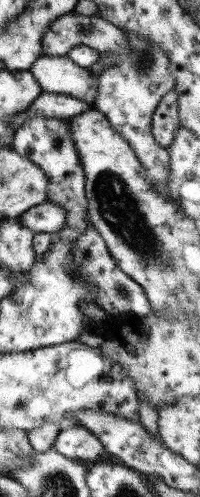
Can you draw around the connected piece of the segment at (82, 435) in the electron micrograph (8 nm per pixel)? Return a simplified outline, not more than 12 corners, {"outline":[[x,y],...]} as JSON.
{"outline":[[80,426],[60,429],[53,448],[86,465],[110,457]]}

